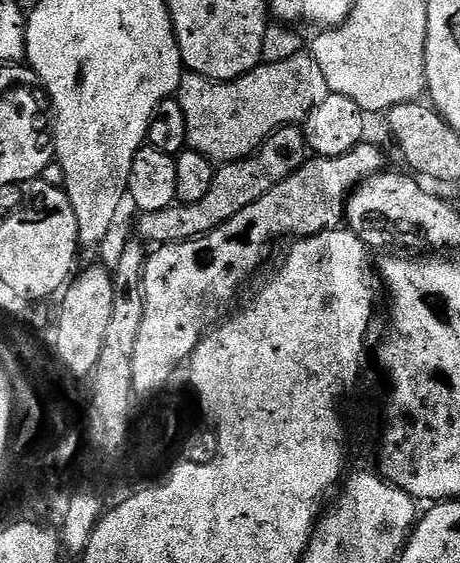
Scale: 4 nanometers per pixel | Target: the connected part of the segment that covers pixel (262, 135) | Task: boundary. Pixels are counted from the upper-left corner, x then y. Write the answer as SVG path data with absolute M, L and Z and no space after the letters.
M308 52L299 53L282 63L266 62L233 82L212 82L210 78L192 72L186 73L181 79L179 101L183 116L187 116L188 145L214 164L240 163L241 159L257 151L275 131L282 130L284 126L304 123L305 117L328 93L327 84Z

